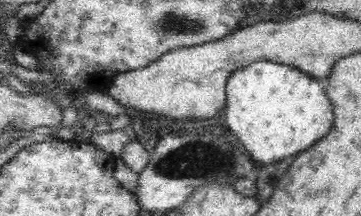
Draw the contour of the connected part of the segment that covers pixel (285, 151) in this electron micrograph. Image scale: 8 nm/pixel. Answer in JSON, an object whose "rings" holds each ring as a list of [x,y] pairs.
{"rings":[[[258,59],[237,68],[225,84],[224,120],[228,132],[244,144],[250,156],[262,164],[291,160],[304,148],[328,134],[334,110],[321,80],[292,67],[266,59]]]}

